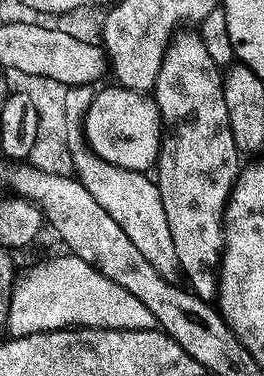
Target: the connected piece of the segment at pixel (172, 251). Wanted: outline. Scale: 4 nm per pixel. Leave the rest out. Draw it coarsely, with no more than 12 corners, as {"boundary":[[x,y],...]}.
{"boundary":[[92,84],[63,91],[74,174],[165,282],[184,278],[157,183],[100,159]]}

